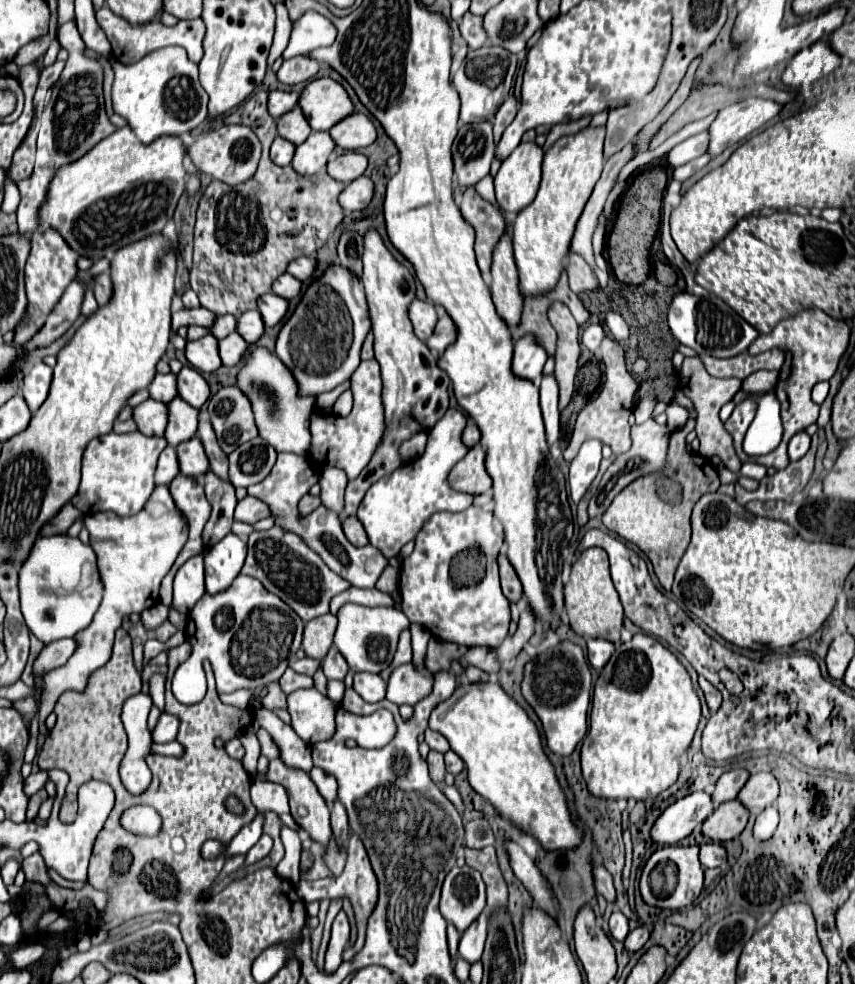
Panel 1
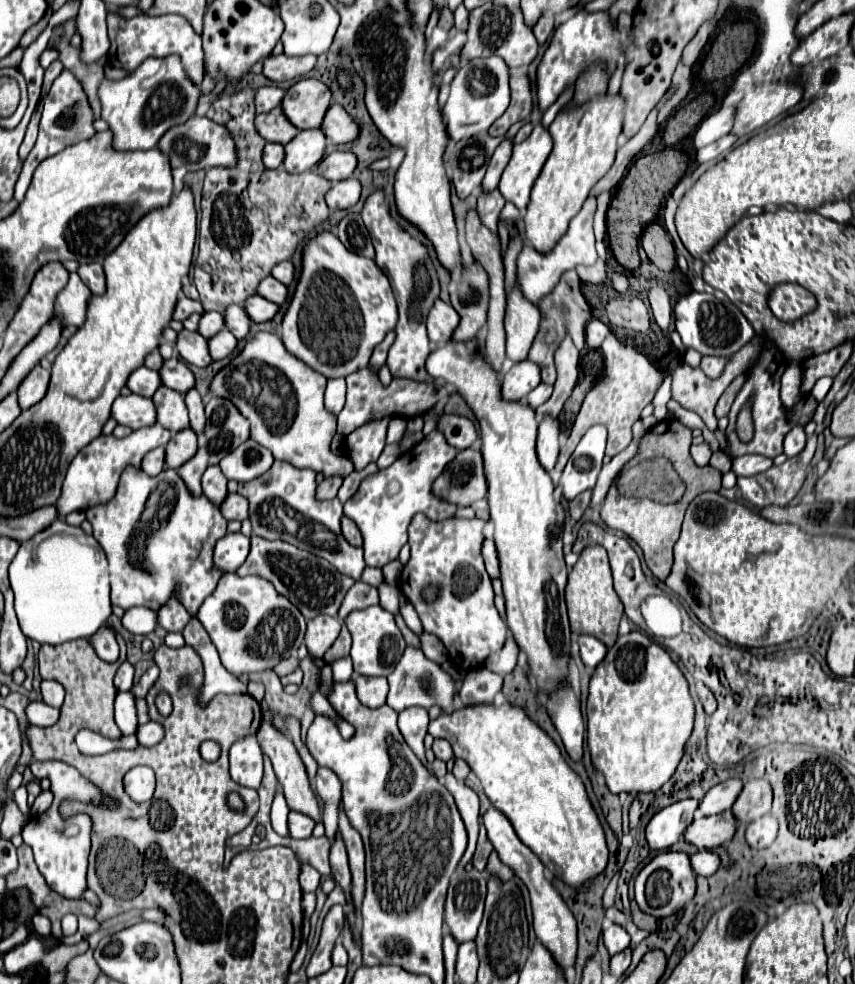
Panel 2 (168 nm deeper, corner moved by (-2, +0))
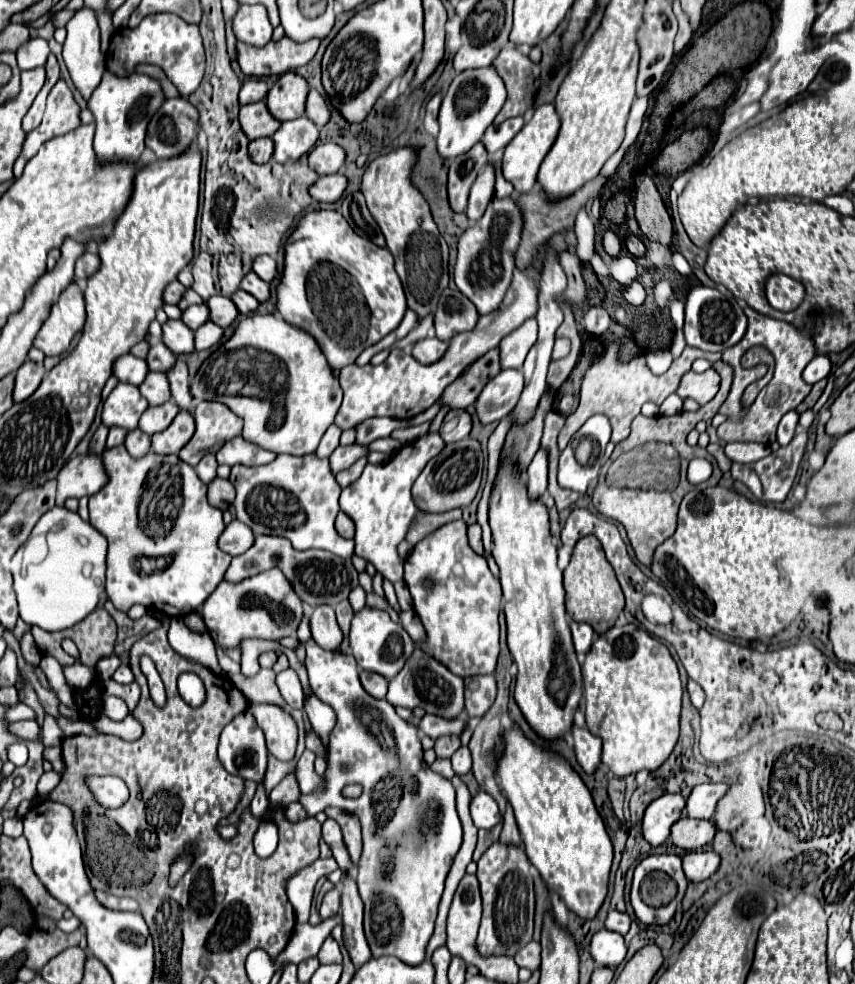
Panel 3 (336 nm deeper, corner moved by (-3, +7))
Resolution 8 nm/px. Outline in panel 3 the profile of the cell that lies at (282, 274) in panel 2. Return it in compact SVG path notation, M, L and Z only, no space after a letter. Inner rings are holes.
M257 257L257 259L253 261L253 271L255 271L261 279L265 279L265 281L273 281L273 277L275 277L275 273L277 273L277 263L275 263L275 259L271 259L271 257Z

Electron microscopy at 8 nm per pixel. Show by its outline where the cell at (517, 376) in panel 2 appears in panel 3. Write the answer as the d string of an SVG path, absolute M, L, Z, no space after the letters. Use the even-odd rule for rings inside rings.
M501 371L483 387L475 401L479 421L485 425L503 419L517 405L521 391L523 391L521 371Z

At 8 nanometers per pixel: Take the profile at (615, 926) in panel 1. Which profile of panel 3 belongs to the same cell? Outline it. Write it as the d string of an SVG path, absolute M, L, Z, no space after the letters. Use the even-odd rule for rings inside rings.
M601 929L599 933L593 935L589 943L589 953L599 967L619 967L619 963L625 959L627 945L621 935L609 933L607 929Z

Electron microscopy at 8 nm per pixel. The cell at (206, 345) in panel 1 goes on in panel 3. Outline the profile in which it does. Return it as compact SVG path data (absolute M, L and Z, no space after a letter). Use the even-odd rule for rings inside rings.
M167 321L163 325L163 343L175 353L193 353L193 331L189 327L185 327L185 323L181 321Z

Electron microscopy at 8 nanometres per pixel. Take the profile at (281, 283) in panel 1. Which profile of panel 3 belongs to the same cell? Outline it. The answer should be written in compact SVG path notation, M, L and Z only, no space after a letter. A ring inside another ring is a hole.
M253 271L247 273L247 275L243 277L243 281L241 281L241 289L247 291L249 295L253 295L259 303L267 301L267 297L269 297L269 283L265 283L263 279L259 279Z

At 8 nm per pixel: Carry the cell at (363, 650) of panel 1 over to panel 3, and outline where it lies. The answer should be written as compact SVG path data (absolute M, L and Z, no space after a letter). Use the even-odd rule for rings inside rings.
M369 607L355 613L353 623L351 623L349 641L351 641L353 657L357 659L357 665L363 667L365 671L379 673L385 679L395 677L403 669L405 661L411 657L411 653L415 649L415 643L407 635L407 631L401 627L401 623L395 623L385 611L369 609Z

